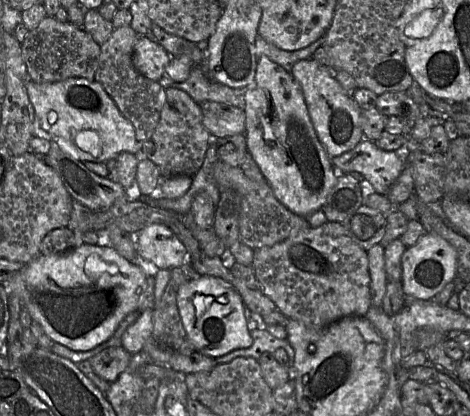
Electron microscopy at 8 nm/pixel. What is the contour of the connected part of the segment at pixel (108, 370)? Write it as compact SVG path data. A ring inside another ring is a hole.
M122 346L109 347L89 359L93 371L110 383L117 380L129 365L131 354Z

